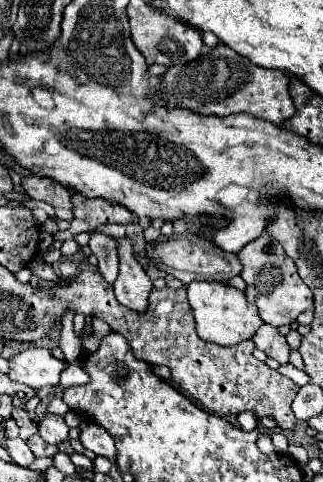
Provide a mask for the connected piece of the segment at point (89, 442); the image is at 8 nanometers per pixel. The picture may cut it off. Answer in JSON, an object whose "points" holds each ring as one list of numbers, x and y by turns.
{"points":[[85,421,81,425,81,435,79,435,79,441,83,441,83,447,95,455,103,455,103,457,109,457,109,459,115,459,117,455,117,447,113,443,113,437,99,425,91,423,91,421]]}

